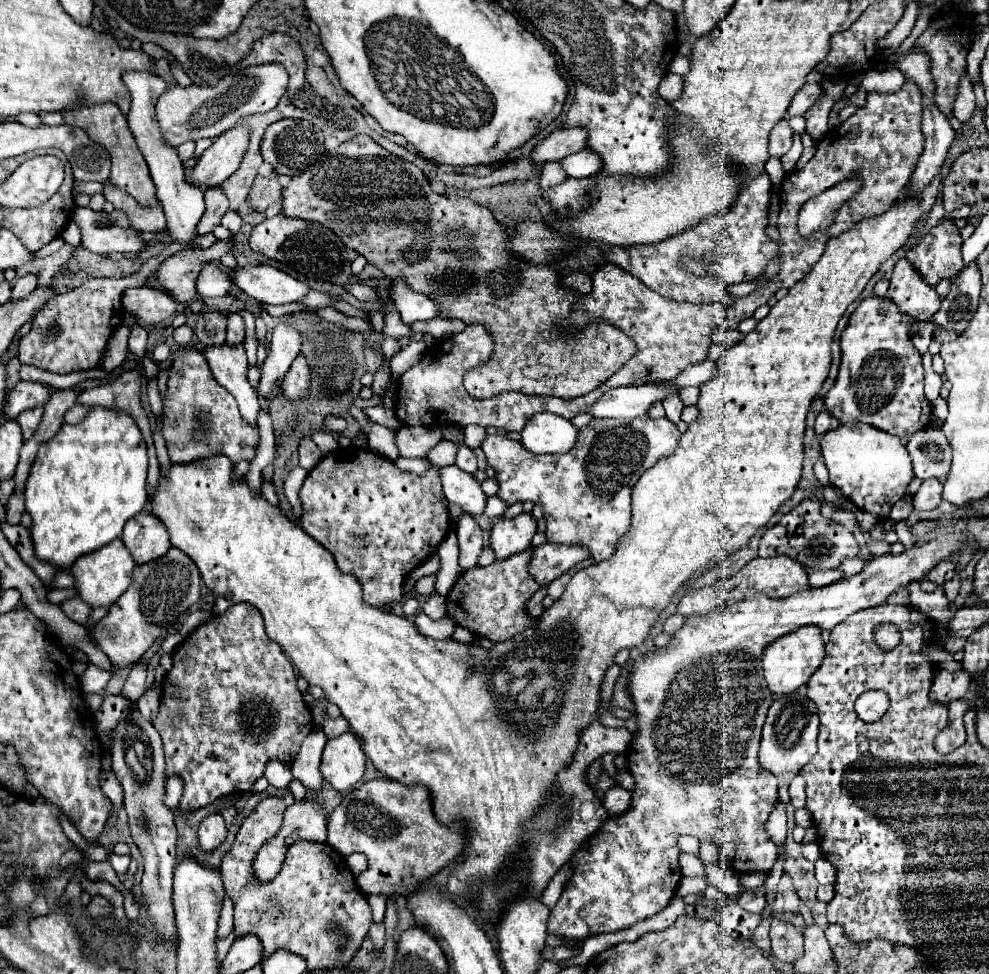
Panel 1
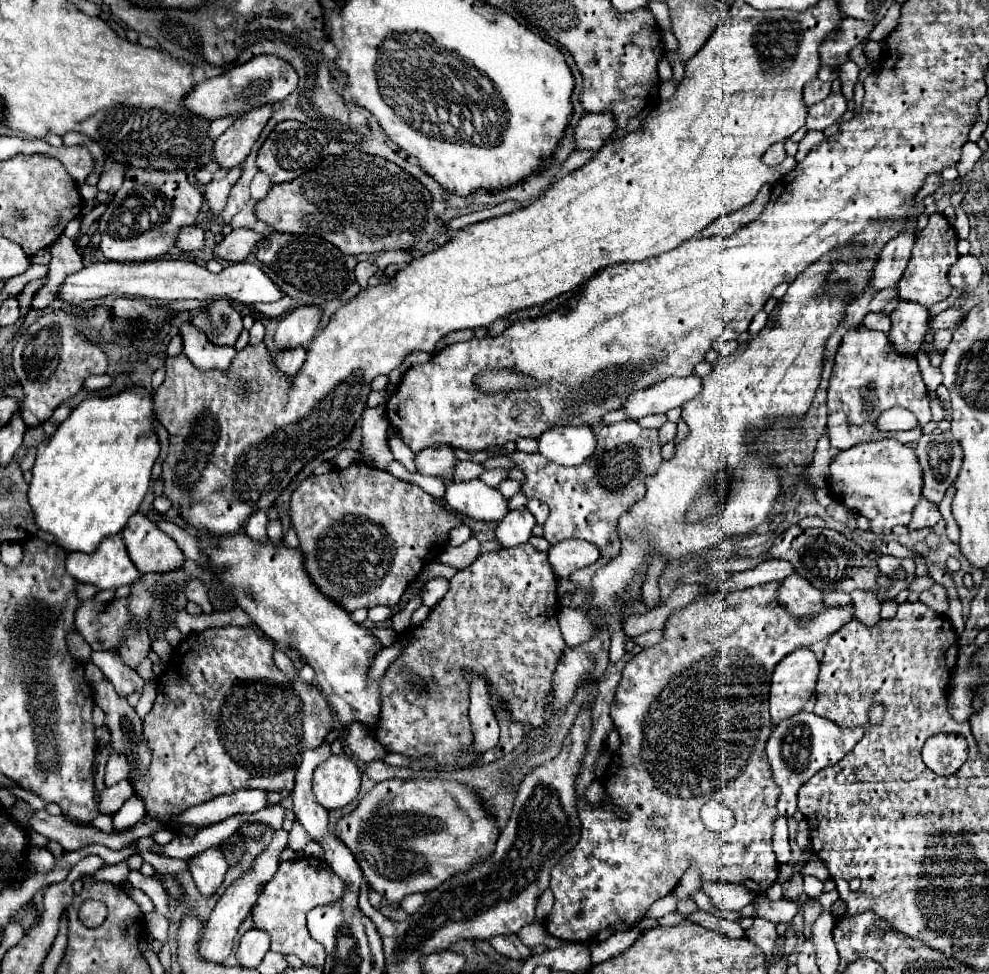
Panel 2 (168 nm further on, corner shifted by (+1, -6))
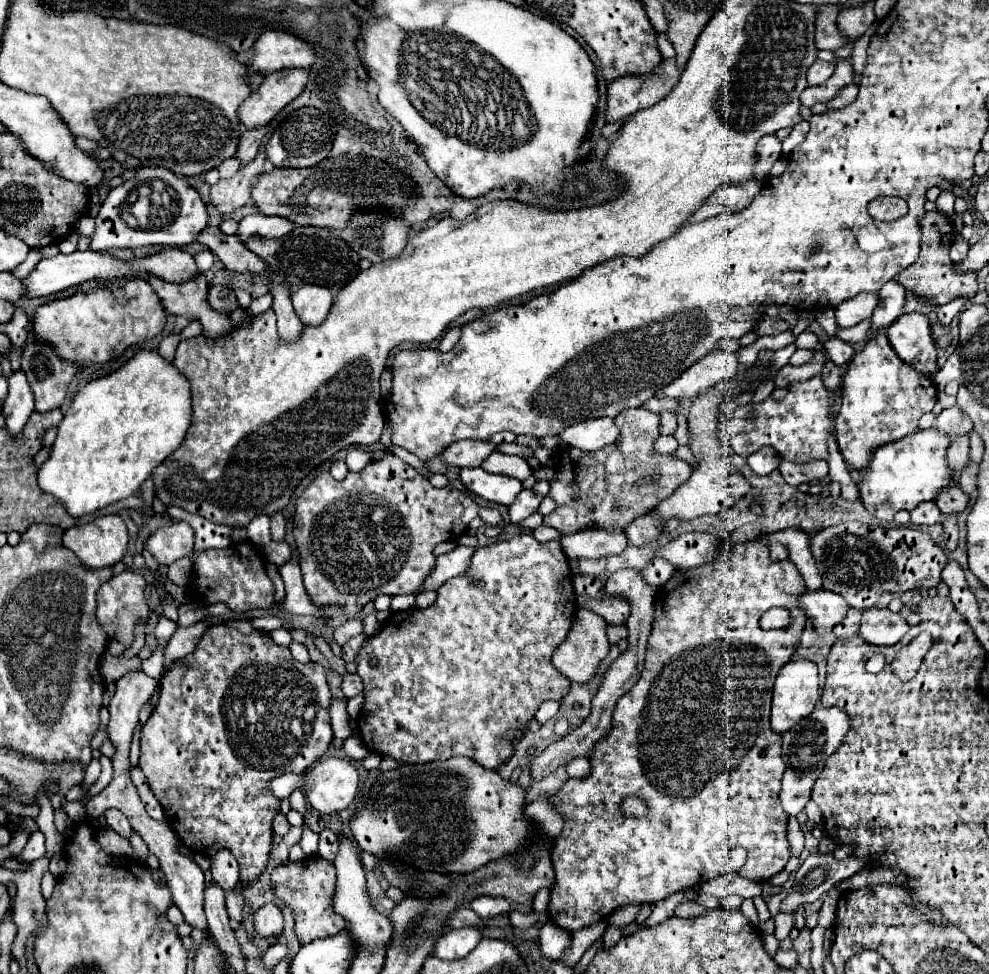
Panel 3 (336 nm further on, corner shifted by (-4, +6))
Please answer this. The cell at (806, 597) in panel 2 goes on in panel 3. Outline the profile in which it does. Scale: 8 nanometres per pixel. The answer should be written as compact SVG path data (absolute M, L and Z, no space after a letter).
M806 591L798 599L804 605L806 615L814 621L814 629L818 635L830 633L838 623L842 623L848 611L844 597L838 597L838 593L830 591Z

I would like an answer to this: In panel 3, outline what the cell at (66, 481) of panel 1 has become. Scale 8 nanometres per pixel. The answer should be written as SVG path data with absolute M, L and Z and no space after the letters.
M140 349L140 351L138 351L130 361L126 361L120 369L116 369L114 373L104 375L104 377L96 379L96 381L90 381L84 389L80 389L80 391L76 393L72 405L68 407L68 411L64 413L64 419L62 419L60 425L58 425L58 435L56 435L56 441L54 441L52 455L50 455L50 459L40 467L38 485L40 485L42 491L52 493L54 497L58 497L58 499L66 505L66 509L68 509L68 513L70 513L72 517L82 517L82 515L94 513L94 511L98 511L98 509L104 509L104 507L108 507L108 505L112 505L112 503L116 503L116 501L120 501L120 499L124 499L124 497L134 495L134 493L140 489L140 485L150 477L150 473L152 473L170 453L174 453L174 449L178 449L178 445L184 441L186 431L188 431L188 427L190 427L190 415L192 415L192 393L190 393L190 381L186 379L186 375L180 373L180 371L174 367L174 363L166 361L158 351Z

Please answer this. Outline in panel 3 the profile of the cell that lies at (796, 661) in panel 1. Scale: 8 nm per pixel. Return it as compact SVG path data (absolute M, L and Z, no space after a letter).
M796 659L784 665L776 677L774 689L772 689L772 713L770 713L770 729L778 735L790 731L802 717L808 717L814 711L814 705L818 701L818 667L812 661Z

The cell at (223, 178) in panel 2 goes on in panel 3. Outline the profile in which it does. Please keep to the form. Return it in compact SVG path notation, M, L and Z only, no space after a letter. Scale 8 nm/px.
M264 125L264 127L258 127L258 129L246 129L240 137L240 143L238 143L238 153L236 153L236 159L240 163L248 163L256 157L258 153L258 147L260 147L260 141L262 137L266 135L270 125Z

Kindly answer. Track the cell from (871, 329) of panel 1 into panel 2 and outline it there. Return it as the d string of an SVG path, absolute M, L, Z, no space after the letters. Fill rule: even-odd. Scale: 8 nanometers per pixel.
M863 325L849 329L839 345L827 389L827 435L831 439L831 447L843 451L857 443L889 437L901 443L913 443L923 435L921 429L929 421L929 395L917 359L909 355L899 355L897 349L893 349L887 333L871 331ZM891 407L909 409L917 417L917 427L909 431L877 429L879 415Z

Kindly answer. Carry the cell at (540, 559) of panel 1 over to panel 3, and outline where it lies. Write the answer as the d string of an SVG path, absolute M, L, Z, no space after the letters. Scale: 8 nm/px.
M584 529L572 535L562 535L560 545L566 557L572 559L598 559L620 555L628 539L622 529Z

